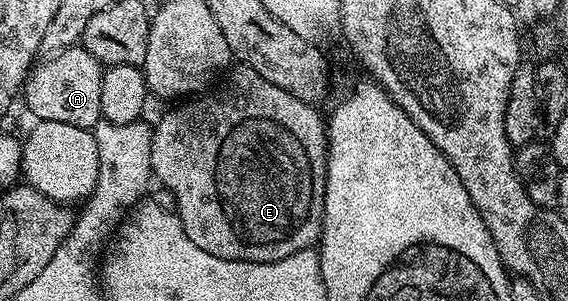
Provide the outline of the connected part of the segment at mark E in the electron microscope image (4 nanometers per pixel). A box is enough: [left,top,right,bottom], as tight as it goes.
[150,65,328,262]

